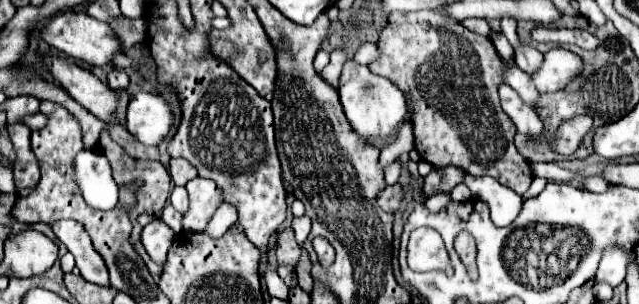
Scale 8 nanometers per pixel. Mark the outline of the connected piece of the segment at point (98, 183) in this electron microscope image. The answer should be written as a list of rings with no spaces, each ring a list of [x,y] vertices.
[[[81,151],[73,159],[73,179],[87,205],[95,209],[111,209],[117,203],[117,183],[111,175],[111,165],[99,151]]]

